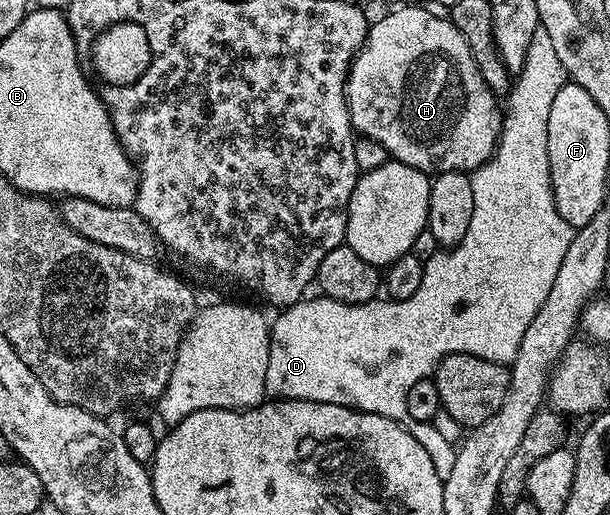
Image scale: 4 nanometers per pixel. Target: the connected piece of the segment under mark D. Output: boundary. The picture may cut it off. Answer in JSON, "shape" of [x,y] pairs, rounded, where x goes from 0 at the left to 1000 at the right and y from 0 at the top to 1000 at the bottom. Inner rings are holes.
{"shape":[[[879,56],[862,99],[862,122],[844,148],[830,188],[833,212],[830,204],[823,219],[820,276],[803,311],[770,338],[774,416],[764,456],[757,456],[749,476],[733,487],[716,487],[695,509],[692,550],[672,581],[611,581],[597,592],[569,592],[516,573],[484,584],[454,606],[459,610],[443,631],[443,705],[436,705],[433,746],[433,761],[441,773],[548,783],[646,814],[698,868],[698,883],[705,883],[711,915],[718,915],[723,930],[744,915],[749,866],[725,852],[708,821],[672,814],[666,765],[679,744],[707,734],[733,685],[784,689],[784,697],[838,711],[849,689],[849,674],[856,674],[862,635],[869,635],[875,612],[882,612],[882,596],[895,588],[895,573],[902,573],[902,557],[908,557],[908,542],[915,542],[915,522],[928,503],[928,487],[934,487],[941,450],[938,437],[915,417],[895,293],[902,206],[908,202],[908,184],[921,177],[930,157],[931,142],[915,117],[902,68],[895,68],[892,56]]]}

